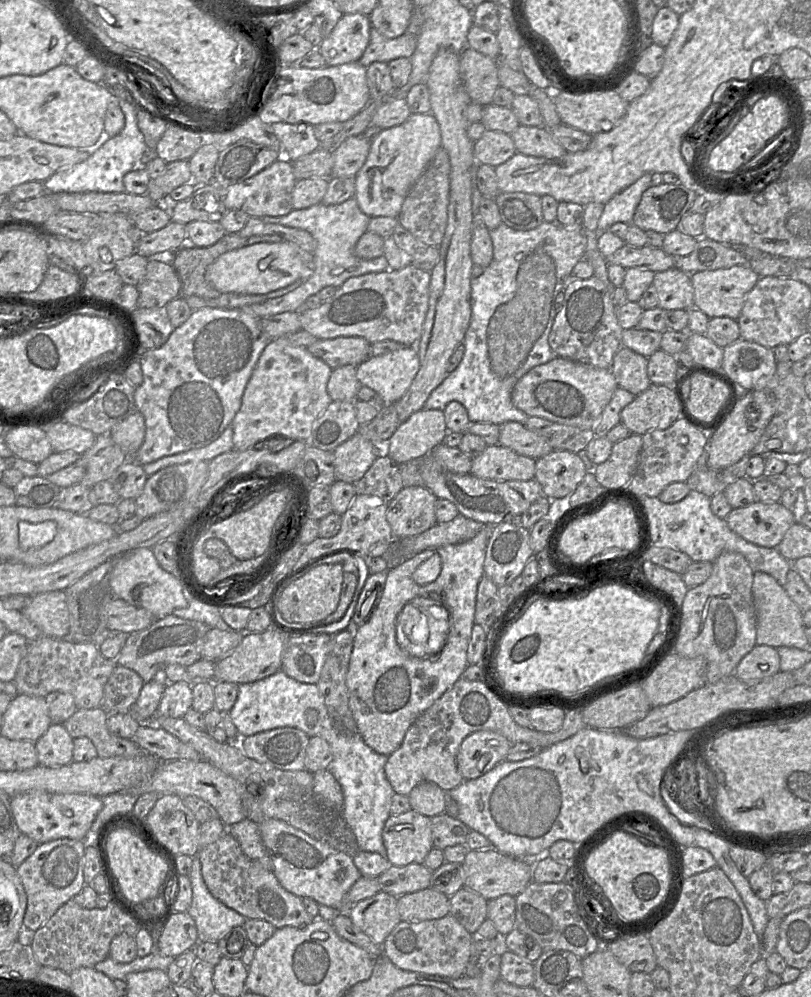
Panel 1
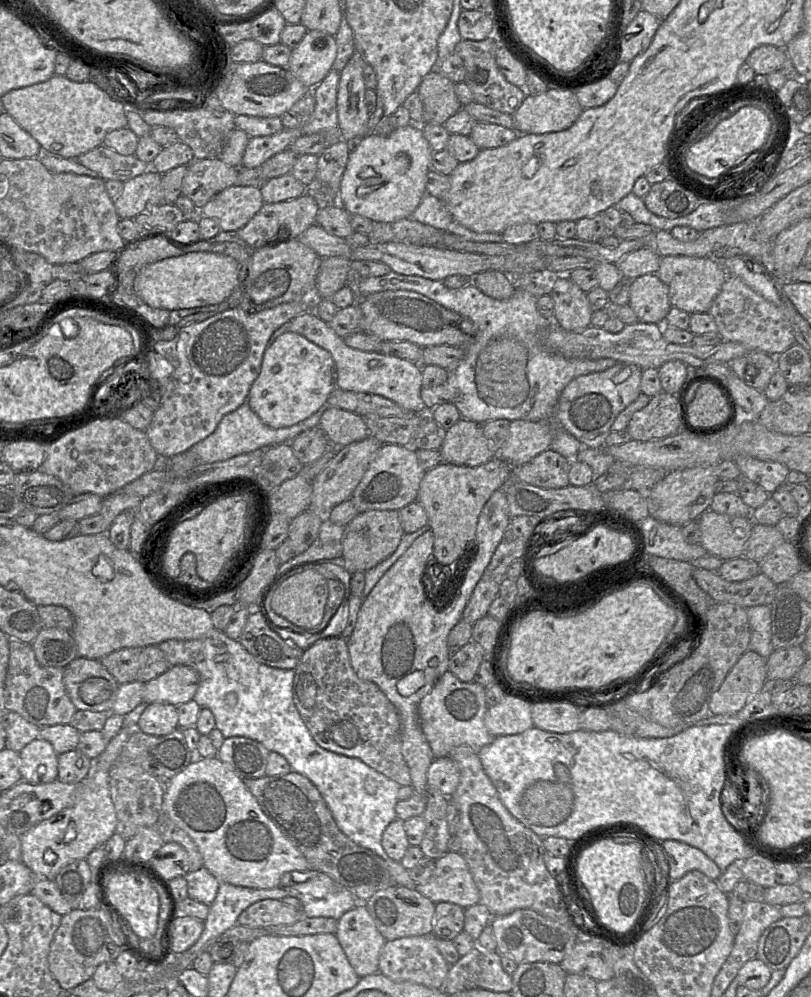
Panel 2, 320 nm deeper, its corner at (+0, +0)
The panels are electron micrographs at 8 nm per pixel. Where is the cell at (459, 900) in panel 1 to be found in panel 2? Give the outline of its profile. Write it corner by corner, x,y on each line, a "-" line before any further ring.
453,903
436,904
433,935
439,940
453,941
464,931
465,909

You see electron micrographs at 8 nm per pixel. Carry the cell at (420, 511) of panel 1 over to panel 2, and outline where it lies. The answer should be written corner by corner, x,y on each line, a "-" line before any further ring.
366,510
359,512
346,526
342,537
341,558
344,568
351,574
367,571
390,556
398,547
404,535
397,510

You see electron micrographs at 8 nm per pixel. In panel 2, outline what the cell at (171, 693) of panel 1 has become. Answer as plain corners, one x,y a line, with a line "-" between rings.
166,703
147,706
138,721
138,730
153,736
165,736
179,728
177,707

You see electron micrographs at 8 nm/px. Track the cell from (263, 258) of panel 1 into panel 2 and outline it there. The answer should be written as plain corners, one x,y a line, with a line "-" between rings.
189,252
143,267
134,280
134,292
148,306
169,311
219,305
239,286
239,263
214,252

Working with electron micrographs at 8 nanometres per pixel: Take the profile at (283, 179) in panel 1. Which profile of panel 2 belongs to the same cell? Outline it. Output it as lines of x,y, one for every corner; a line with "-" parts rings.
219,158
194,159
182,182
182,195
190,198
200,210
222,190
237,185
238,168

